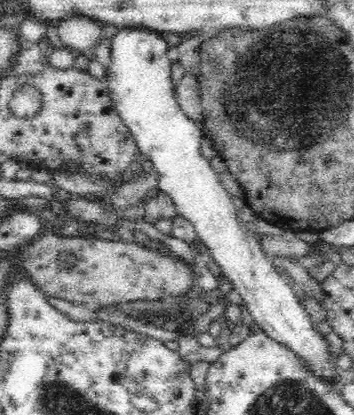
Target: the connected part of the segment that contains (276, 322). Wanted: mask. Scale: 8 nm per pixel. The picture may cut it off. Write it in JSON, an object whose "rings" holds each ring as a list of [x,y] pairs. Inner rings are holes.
{"rings":[[[131,27],[120,29],[112,39],[111,63],[106,70],[105,82],[109,88],[110,102],[136,141],[141,157],[151,160],[152,170],[158,176],[157,188],[172,199],[176,213],[193,224],[197,237],[205,243],[215,263],[232,282],[233,289],[241,295],[253,321],[277,342],[287,344],[287,347],[301,354],[307,360],[312,372],[316,375],[325,375],[334,382],[337,370],[335,356],[328,352],[323,334],[317,330],[316,324],[311,322],[308,312],[292,290],[289,278],[283,275],[280,269],[273,267],[272,260],[265,253],[261,242],[259,243],[259,237],[250,224],[239,218],[237,207],[233,205],[232,195],[220,181],[218,171],[211,166],[211,160],[203,155],[201,143],[204,134],[197,127],[197,122],[179,107],[179,99],[175,93],[176,85],[173,82],[172,61],[167,57],[169,49],[169,43],[155,30]]]}

